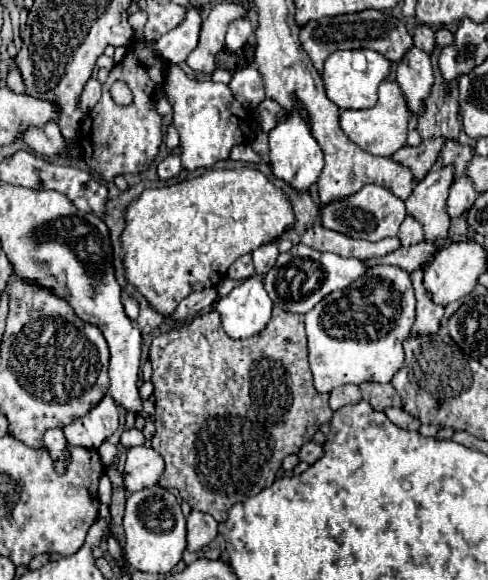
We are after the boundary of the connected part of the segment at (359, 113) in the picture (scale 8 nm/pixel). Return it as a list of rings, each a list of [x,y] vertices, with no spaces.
[[[384,80],[378,88],[378,102],[368,110],[344,110],[340,114],[340,126],[346,136],[358,144],[362,150],[372,152],[376,156],[392,156],[406,144],[406,128],[410,120],[410,110],[406,98],[398,86],[398,82]]]

